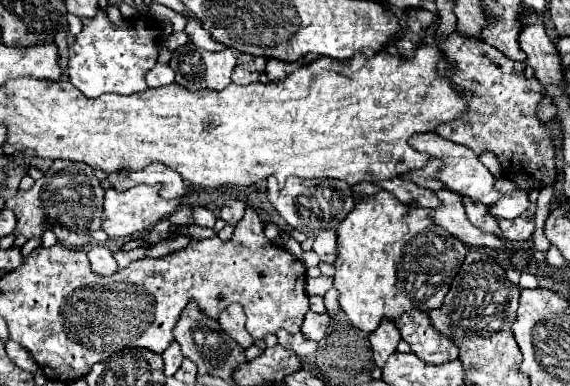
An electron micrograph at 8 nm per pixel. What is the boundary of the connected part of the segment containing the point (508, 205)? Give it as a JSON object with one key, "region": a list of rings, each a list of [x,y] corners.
{"region":[[[507,177],[497,179],[497,189],[503,191],[503,199],[489,207],[489,213],[501,219],[515,219],[529,207],[529,193],[525,189],[517,189],[513,181]]]}

